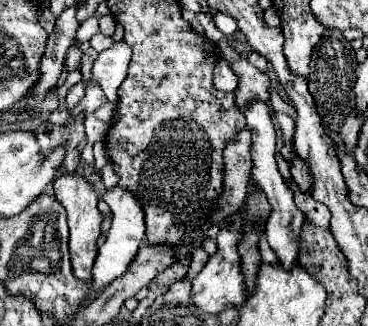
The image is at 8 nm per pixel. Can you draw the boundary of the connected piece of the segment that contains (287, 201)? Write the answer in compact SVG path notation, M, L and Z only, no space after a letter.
M257 100L249 104L249 110L245 112L247 118L247 126L253 132L253 146L251 146L251 156L253 156L253 170L251 170L251 178L261 186L261 190L267 194L269 204L271 204L271 216L267 220L267 240L269 246L273 248L273 252L277 254L279 262L285 266L285 270L297 266L299 260L299 230L305 222L305 214L295 206L293 202L293 192L291 188L285 184L283 176L277 170L277 162L275 162L275 128L269 116L269 108L265 102Z

